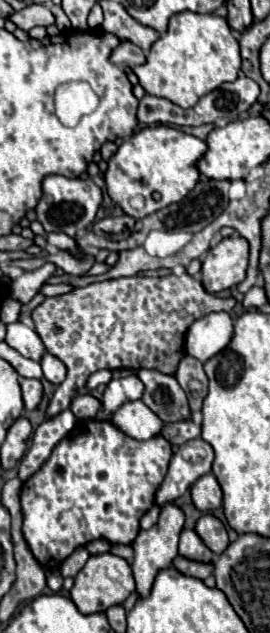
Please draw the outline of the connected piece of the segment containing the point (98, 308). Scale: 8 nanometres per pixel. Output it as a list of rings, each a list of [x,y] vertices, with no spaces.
[[[182,273],[180,277],[176,277],[176,275],[166,275],[166,277],[142,277],[142,275],[136,275],[136,277],[120,277],[120,279],[112,279],[112,281],[92,283],[92,285],[86,285],[86,287],[76,287],[72,293],[66,293],[66,295],[46,297],[46,301],[32,311],[34,329],[36,329],[36,333],[40,335],[40,339],[42,339],[44,347],[46,347],[46,351],[48,351],[50,355],[58,357],[58,359],[66,365],[66,369],[68,369],[66,379],[56,387],[56,393],[54,393],[54,397],[50,399],[50,405],[48,405],[48,409],[46,409],[46,419],[54,419],[54,417],[60,415],[62,411],[66,411],[66,409],[70,407],[72,399],[78,395],[78,391],[86,385],[86,379],[88,379],[92,373],[100,371],[100,369],[110,369],[110,371],[114,371],[114,369],[124,367],[124,369],[134,369],[134,371],[138,371],[138,369],[148,367],[148,369],[158,369],[158,371],[162,371],[162,373],[176,373],[176,365],[178,365],[178,361],[184,357],[184,333],[186,333],[186,329],[188,329],[196,319],[200,319],[200,317],[204,317],[204,315],[208,315],[208,313],[214,313],[214,311],[226,311],[226,313],[230,313],[230,311],[234,309],[234,305],[236,305],[236,299],[234,299],[234,297],[220,299],[220,297],[208,293],[208,291],[204,289],[204,285],[202,285],[198,279],[194,279],[192,275],[188,275],[188,273]]]

